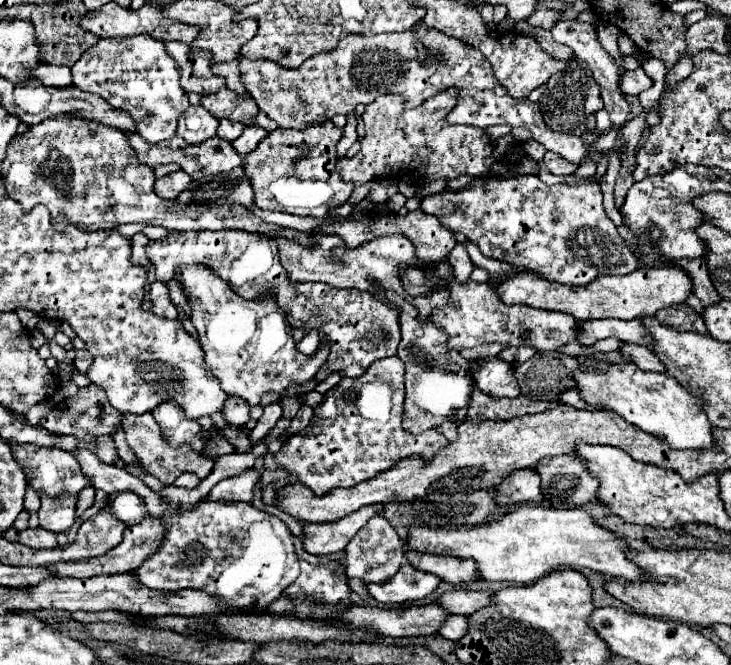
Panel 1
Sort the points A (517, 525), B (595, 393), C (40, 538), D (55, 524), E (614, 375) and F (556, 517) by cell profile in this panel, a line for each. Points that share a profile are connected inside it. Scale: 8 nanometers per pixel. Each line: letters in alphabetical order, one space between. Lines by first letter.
A F
B E
C
D

